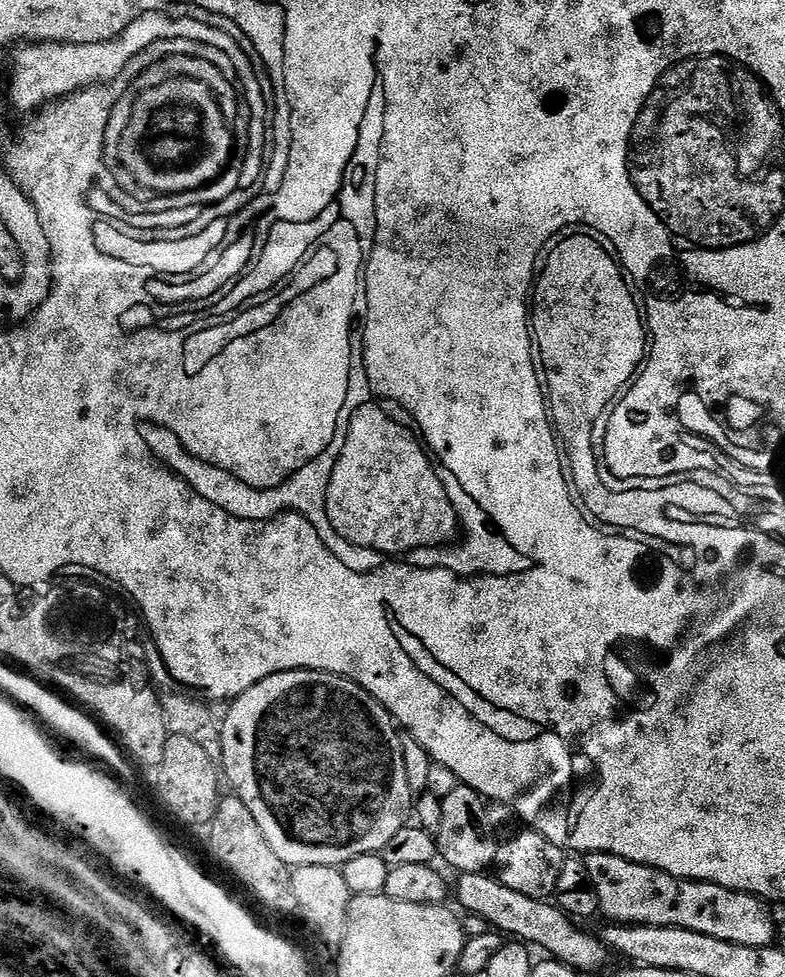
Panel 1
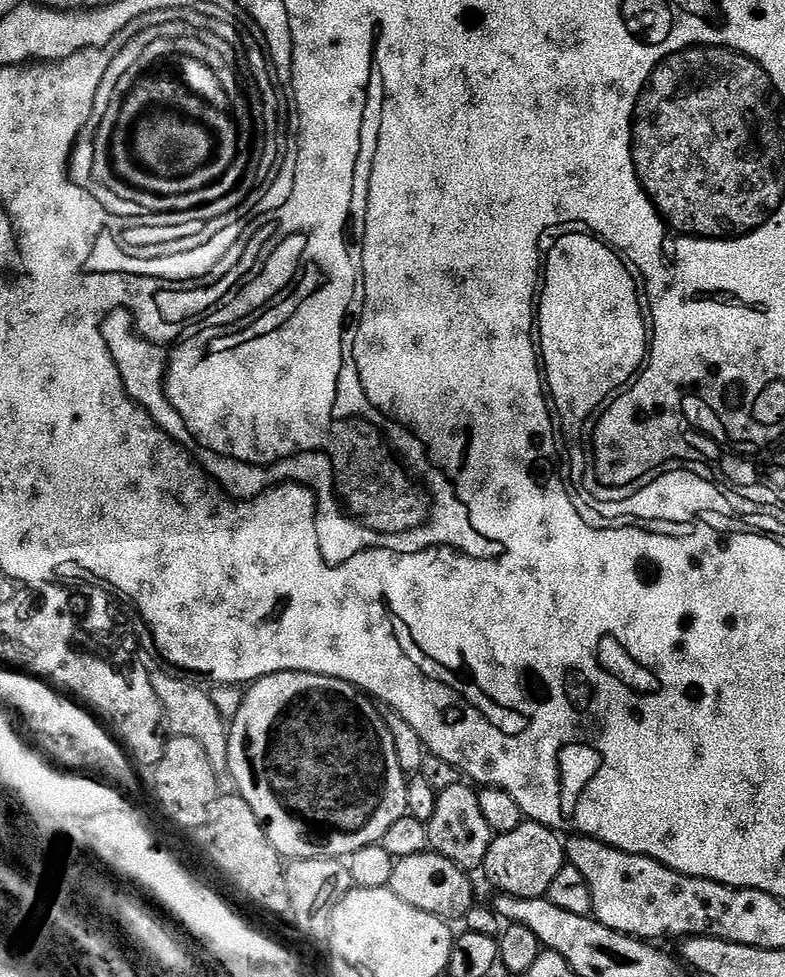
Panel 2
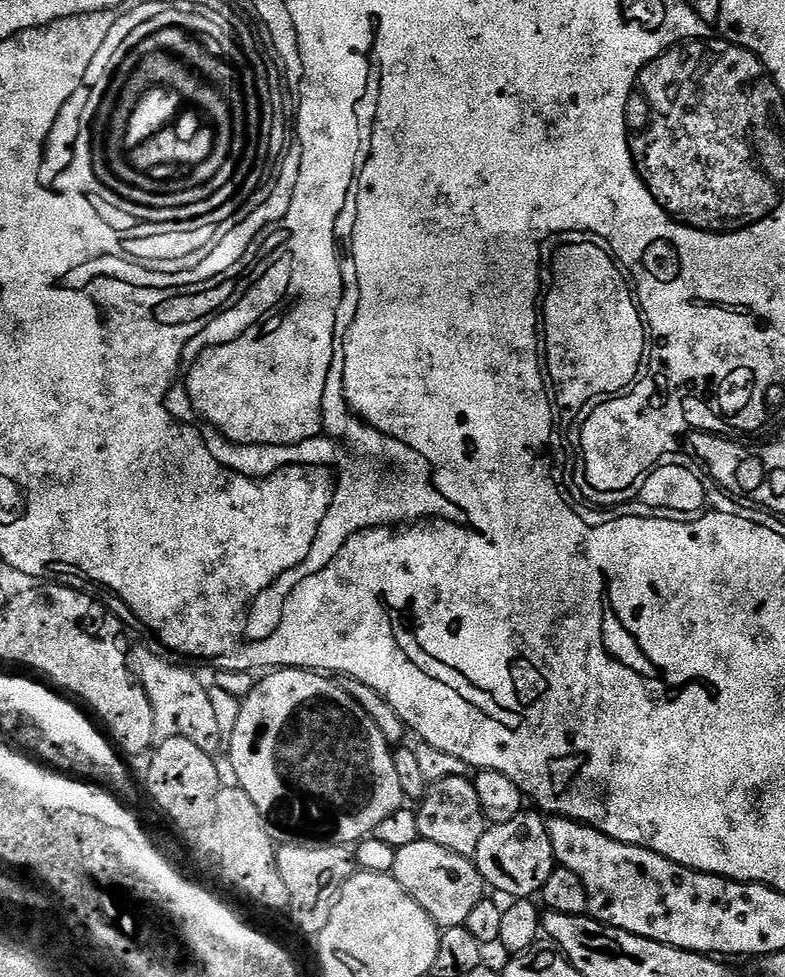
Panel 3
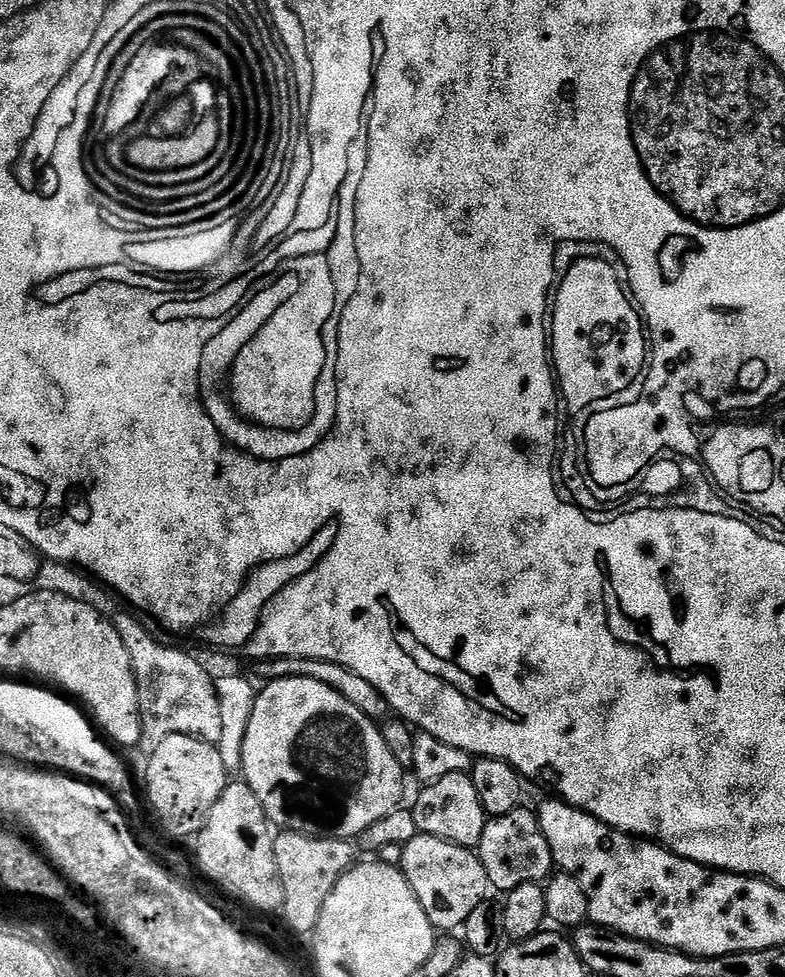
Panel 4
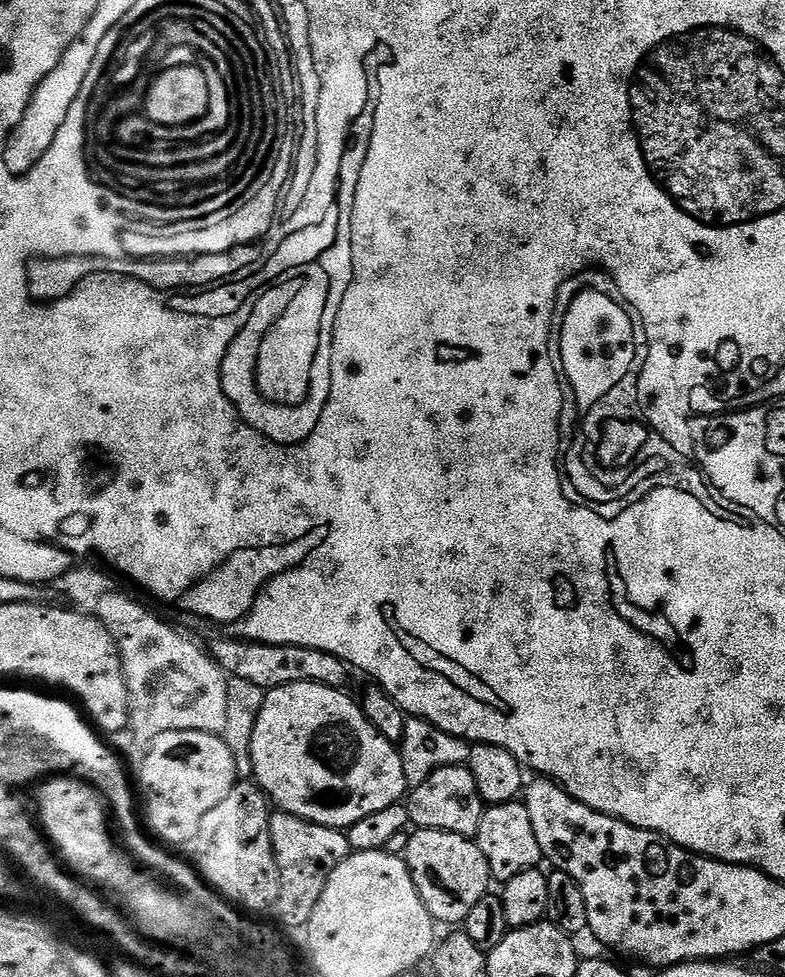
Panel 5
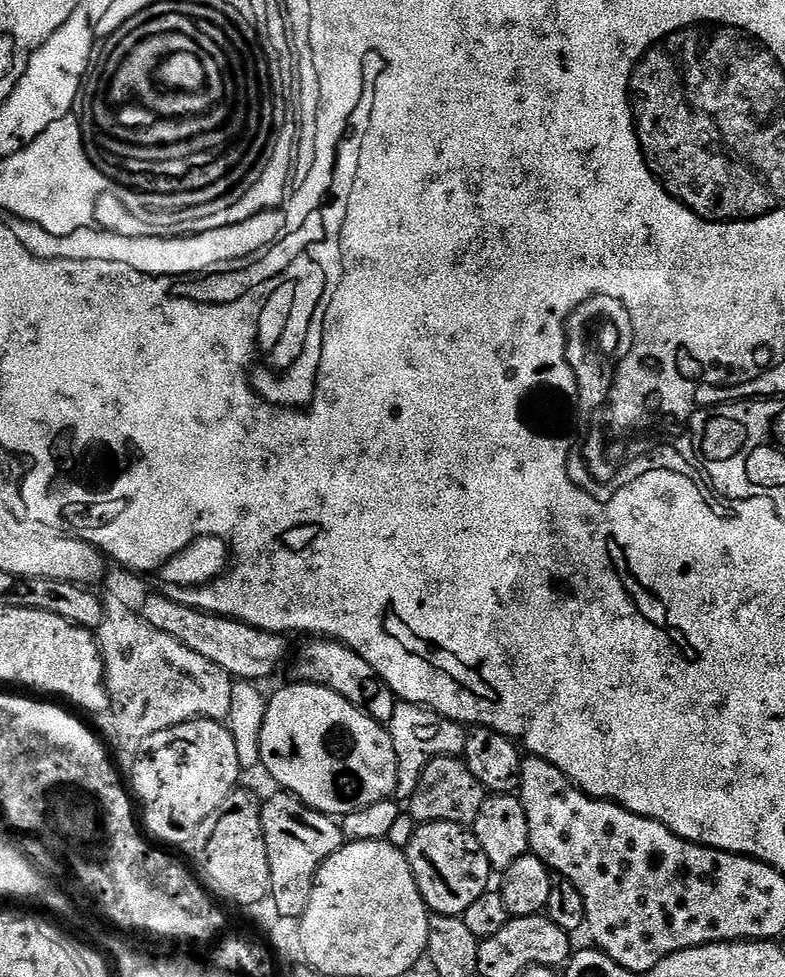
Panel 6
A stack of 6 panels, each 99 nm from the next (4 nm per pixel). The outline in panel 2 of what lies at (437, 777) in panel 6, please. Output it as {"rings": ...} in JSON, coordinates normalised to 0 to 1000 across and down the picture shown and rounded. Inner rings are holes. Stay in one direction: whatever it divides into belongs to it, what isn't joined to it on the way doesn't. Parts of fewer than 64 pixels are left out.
{"rings":[[[587,800],[568,805],[568,809],[558,811],[553,833],[548,833],[543,842],[545,867],[549,871],[563,878],[573,878],[573,882],[578,882],[597,895],[605,894],[605,888],[606,892],[615,889],[619,870],[627,865],[629,854],[619,842],[619,836],[614,834],[614,828],[609,825],[609,810],[600,801]]]}

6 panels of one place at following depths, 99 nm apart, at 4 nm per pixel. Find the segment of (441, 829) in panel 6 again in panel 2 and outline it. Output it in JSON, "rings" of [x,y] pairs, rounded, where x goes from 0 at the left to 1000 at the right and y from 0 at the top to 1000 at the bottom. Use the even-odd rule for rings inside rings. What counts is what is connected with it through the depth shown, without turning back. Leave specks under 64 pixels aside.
{"rings":[[[546,870],[538,874],[522,874],[522,878],[504,880],[499,890],[493,908],[498,909],[502,915],[507,915],[512,923],[522,923],[522,927],[543,936],[553,936],[562,940],[591,940],[604,928],[601,905],[596,902],[600,901],[597,894],[573,882],[573,878],[563,878]]]}

